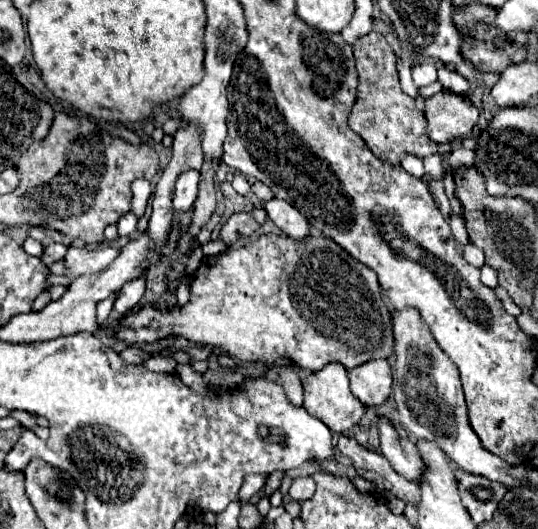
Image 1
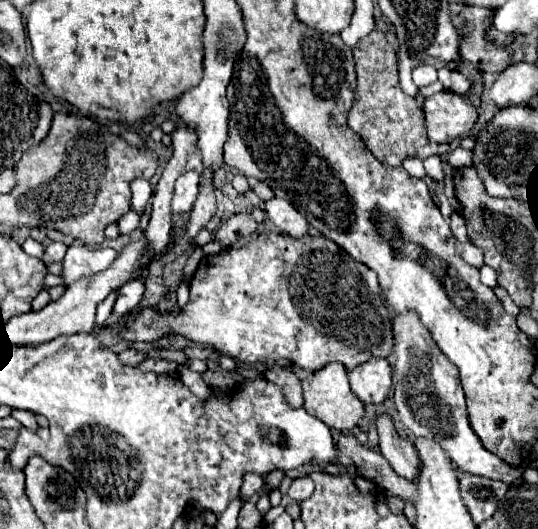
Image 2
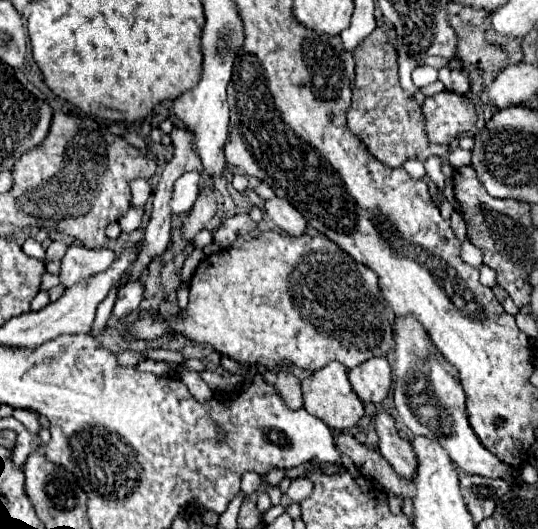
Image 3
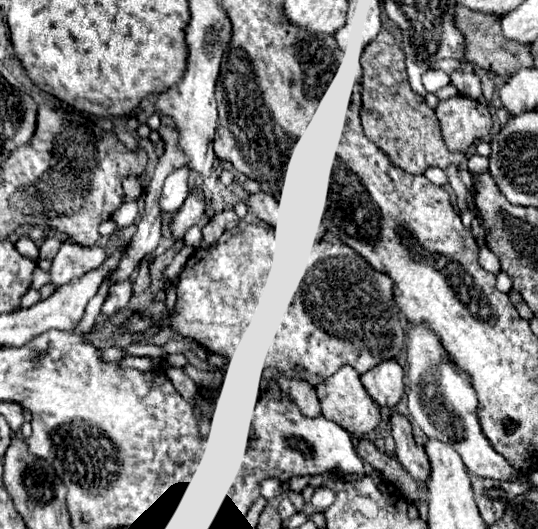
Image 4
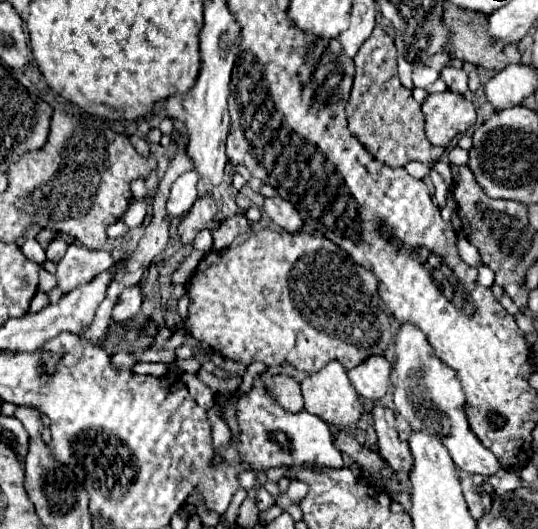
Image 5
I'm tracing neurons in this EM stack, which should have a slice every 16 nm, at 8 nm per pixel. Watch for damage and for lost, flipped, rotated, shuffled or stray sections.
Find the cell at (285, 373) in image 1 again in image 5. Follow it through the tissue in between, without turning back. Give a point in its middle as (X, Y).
(284, 389)

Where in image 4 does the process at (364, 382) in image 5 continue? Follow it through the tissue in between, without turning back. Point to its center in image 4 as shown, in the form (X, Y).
(384, 384)

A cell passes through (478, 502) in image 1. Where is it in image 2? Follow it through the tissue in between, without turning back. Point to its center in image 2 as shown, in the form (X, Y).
(480, 495)

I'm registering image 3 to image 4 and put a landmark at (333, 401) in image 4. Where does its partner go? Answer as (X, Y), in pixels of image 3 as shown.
(317, 395)

